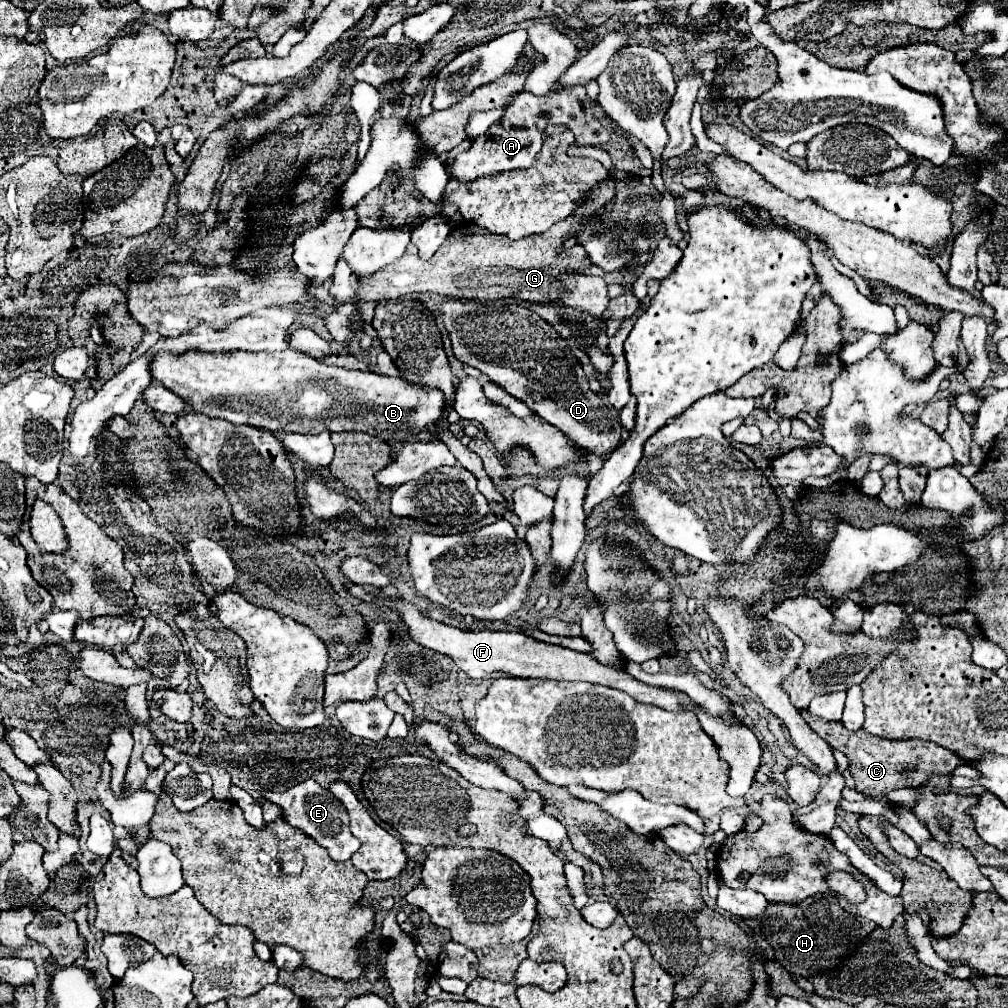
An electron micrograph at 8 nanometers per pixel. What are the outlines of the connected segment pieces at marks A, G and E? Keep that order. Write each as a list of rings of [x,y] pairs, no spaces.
[[[585,87],[563,89],[563,93],[555,93],[555,97],[535,97],[531,93],[519,93],[515,103],[505,111],[503,119],[495,123],[485,135],[473,141],[473,147],[455,157],[455,167],[447,169],[449,179],[457,179],[459,183],[475,181],[483,175],[495,175],[501,171],[531,167],[535,155],[543,145],[543,129],[547,125],[569,125],[575,133],[577,145],[601,145],[609,141],[609,131],[603,127],[599,119],[593,115],[593,103],[585,95]]]
[[[567,217],[559,225],[551,227],[545,233],[537,233],[531,237],[523,237],[519,241],[511,241],[503,235],[493,235],[477,225],[461,223],[457,225],[445,243],[437,249],[437,253],[423,261],[417,255],[417,247],[413,243],[407,245],[401,259],[377,269],[369,277],[359,279],[359,291],[355,301],[397,301],[411,293],[437,293],[455,299],[479,299],[479,301],[495,301],[495,299],[521,299],[535,303],[553,303],[561,293],[559,273],[585,273],[593,263],[589,261],[585,249],[581,245],[571,247],[565,253],[559,253],[563,241],[573,233],[573,229],[585,221],[585,217]]]
[[[313,779],[303,781],[303,783],[295,785],[293,789],[285,791],[285,793],[263,791],[263,797],[267,801],[277,803],[279,807],[283,807],[283,819],[289,825],[301,829],[305,835],[309,835],[321,847],[325,847],[329,851],[331,859],[349,861],[351,855],[359,849],[359,839],[353,837],[351,831],[349,831],[349,815],[347,815],[345,807],[337,801],[337,797],[333,793],[329,793],[329,789],[321,787]]]

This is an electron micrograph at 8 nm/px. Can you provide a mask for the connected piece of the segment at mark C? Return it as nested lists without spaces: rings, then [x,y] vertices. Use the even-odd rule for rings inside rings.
[[[801,709],[799,713],[809,723],[809,727],[831,745],[831,749],[845,753],[845,757],[849,759],[849,771],[855,779],[855,789],[873,801],[887,803],[887,799],[885,799],[887,791],[901,789],[901,787],[925,785],[933,775],[951,773],[955,767],[967,763],[965,759],[961,759],[959,755],[955,755],[953,751],[949,751],[937,743],[929,743],[929,741],[921,741],[921,739],[897,739],[897,741],[881,739],[881,737],[867,733],[865,729],[847,731],[841,723],[823,721],[821,717],[811,715],[807,709]],[[903,771],[909,771],[911,775],[901,777]]]

